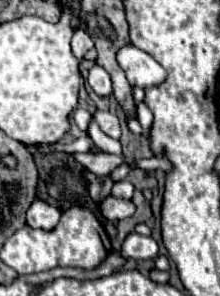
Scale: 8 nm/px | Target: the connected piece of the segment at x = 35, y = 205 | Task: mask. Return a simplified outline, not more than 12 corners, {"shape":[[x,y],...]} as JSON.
{"shape":[[34,199],[26,223],[50,231],[60,219],[60,209]]}

